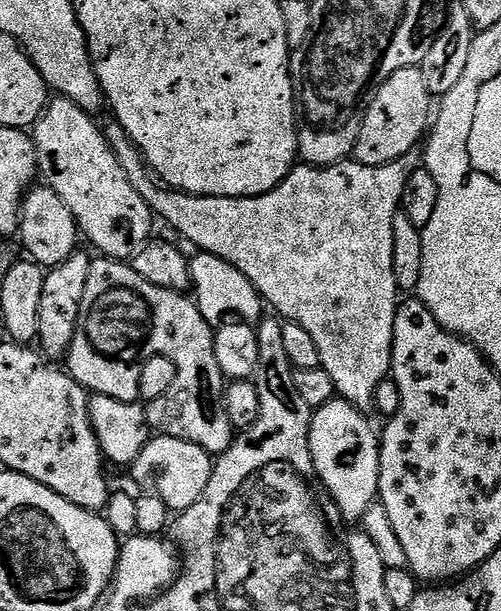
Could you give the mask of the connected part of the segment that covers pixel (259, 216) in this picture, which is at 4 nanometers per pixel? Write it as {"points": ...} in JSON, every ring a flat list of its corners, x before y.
{"points":[[114,118,108,120,108,124,104,123,102,125,103,136,107,139,107,145,115,151,117,162,121,162,121,170,125,170,125,178,129,178,130,184,133,185,133,190,137,190,137,194,141,194,141,198,145,198,145,202,151,207,152,213,158,219,160,216,169,227,176,228,189,243,196,244,194,247,198,251,213,254,217,258,229,262,237,270,241,270,241,274,245,274,245,278,249,278,249,282,253,282,253,286,259,291,264,301,270,307,272,304,280,312,276,313,284,321,300,324,313,337,313,343,317,345,317,351,321,354,319,367,325,369,329,374,329,378,333,378,333,386,336,393,357,409,370,409,375,399,377,386,381,386,381,382,388,379,391,374,393,322,401,303,401,293,397,286,397,278,393,274,393,218,401,211,403,195,405,194,405,182,409,182,409,174,413,174,413,170,420,167,420,157,418,160,418,155,415,154,402,156,385,166,365,166,351,158,344,160,341,164,296,166,292,168,290,174,272,192,266,192,260,196,242,196,241,198,191,196,188,192,180,192,178,188,169,188,160,183,153,175,151,169,147,167,147,160,144,158,143,152,131,141,129,134,119,125,118,120]]}

